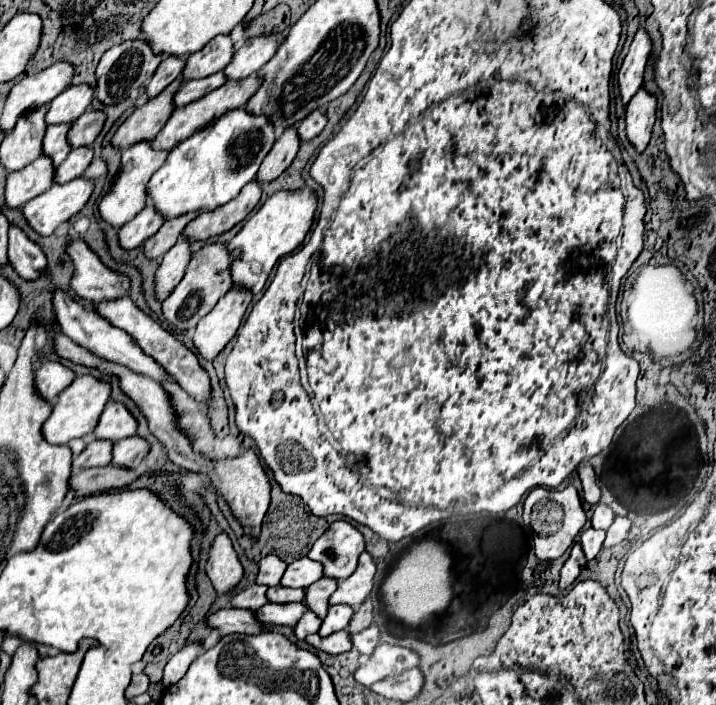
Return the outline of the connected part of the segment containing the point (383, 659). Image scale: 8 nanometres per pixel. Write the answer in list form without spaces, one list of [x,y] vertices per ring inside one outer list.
[[[380,644],[374,650],[372,660],[354,672],[354,678],[364,686],[372,686],[388,676],[398,676],[400,672],[418,668],[418,664],[420,664],[418,652],[404,646]]]

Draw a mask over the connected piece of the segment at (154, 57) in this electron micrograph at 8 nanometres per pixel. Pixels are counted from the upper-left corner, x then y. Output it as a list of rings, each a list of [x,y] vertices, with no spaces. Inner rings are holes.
[[[142,38],[126,40],[122,44],[110,48],[102,56],[102,60],[100,60],[98,68],[96,68],[96,80],[98,80],[96,98],[102,100],[104,104],[118,104],[118,102],[126,100],[128,96],[140,92],[146,86],[146,82],[150,80],[150,76],[154,74],[154,70],[158,68],[160,60],[162,60],[162,54],[156,54],[152,50],[150,42],[142,40]]]

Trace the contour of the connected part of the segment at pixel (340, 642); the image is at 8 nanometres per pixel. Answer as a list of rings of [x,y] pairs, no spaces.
[[[348,630],[334,632],[334,634],[326,636],[326,638],[314,634],[314,636],[308,636],[306,642],[312,644],[316,650],[324,650],[328,654],[342,654],[342,652],[352,650],[352,634]]]

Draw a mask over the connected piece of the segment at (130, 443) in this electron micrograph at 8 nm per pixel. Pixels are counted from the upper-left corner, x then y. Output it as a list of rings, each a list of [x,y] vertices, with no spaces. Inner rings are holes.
[[[138,434],[130,436],[130,438],[122,438],[118,442],[114,442],[114,450],[112,450],[112,464],[124,466],[124,468],[138,468],[140,462],[146,458],[146,454],[150,452],[150,442]]]

